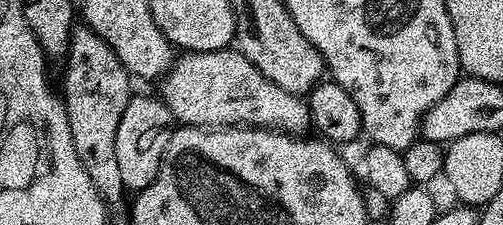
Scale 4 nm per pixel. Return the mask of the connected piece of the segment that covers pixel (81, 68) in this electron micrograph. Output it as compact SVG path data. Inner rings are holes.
M83 25L73 26L63 63L62 102L70 121L74 149L78 149L78 161L82 161L86 177L94 181L94 189L98 189L105 204L115 209L126 196L122 172L118 169L118 153L114 153L114 141L118 137L118 121L122 121L122 113L126 113L128 100L134 94L134 88L128 84L130 76L122 61L118 61L114 49L110 49L98 33Z

